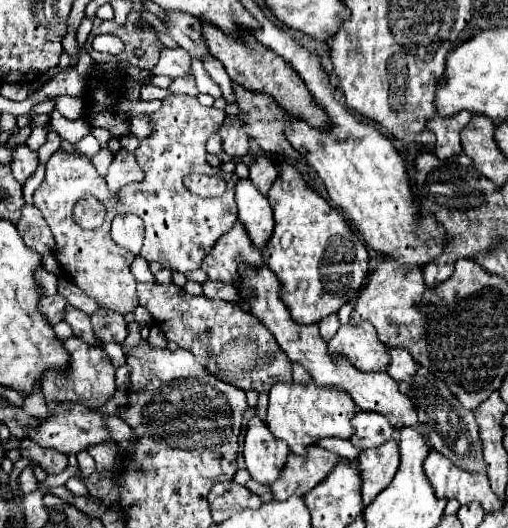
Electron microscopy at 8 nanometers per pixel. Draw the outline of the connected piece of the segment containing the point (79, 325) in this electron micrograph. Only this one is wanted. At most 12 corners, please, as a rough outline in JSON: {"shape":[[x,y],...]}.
{"shape":[[65,308],[65,322],[73,336],[99,344],[89,316],[77,308]]}

